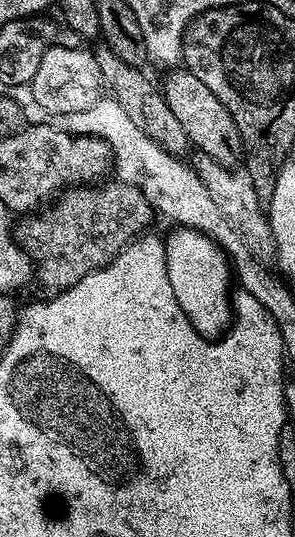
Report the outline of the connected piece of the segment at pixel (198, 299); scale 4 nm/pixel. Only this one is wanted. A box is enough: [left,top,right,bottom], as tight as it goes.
[164,226,231,337]

